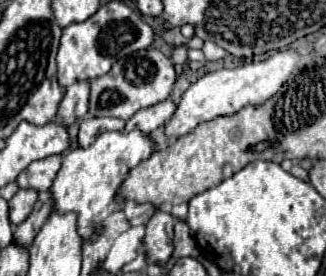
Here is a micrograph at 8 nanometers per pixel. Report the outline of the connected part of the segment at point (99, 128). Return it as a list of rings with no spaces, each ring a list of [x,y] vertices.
[[[92,117],[92,119],[84,119],[80,123],[80,133],[78,133],[78,145],[86,147],[92,145],[98,137],[98,133],[104,131],[124,131],[126,121],[116,119],[116,117]]]

